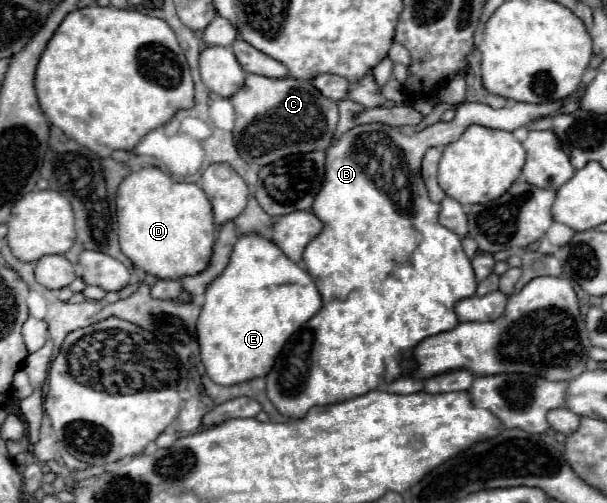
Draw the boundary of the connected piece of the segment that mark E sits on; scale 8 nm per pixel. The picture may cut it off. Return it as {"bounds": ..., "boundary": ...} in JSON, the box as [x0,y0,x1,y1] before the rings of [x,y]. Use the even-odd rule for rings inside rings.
{"bounds":[196,233,322,385],"boundary":[[[258,233],[242,235],[230,253],[226,269],[208,285],[196,325],[208,377],[220,385],[264,377],[288,337],[320,307],[322,297],[302,267],[290,261],[270,239]],[[290,279],[298,279],[298,283]]]}

